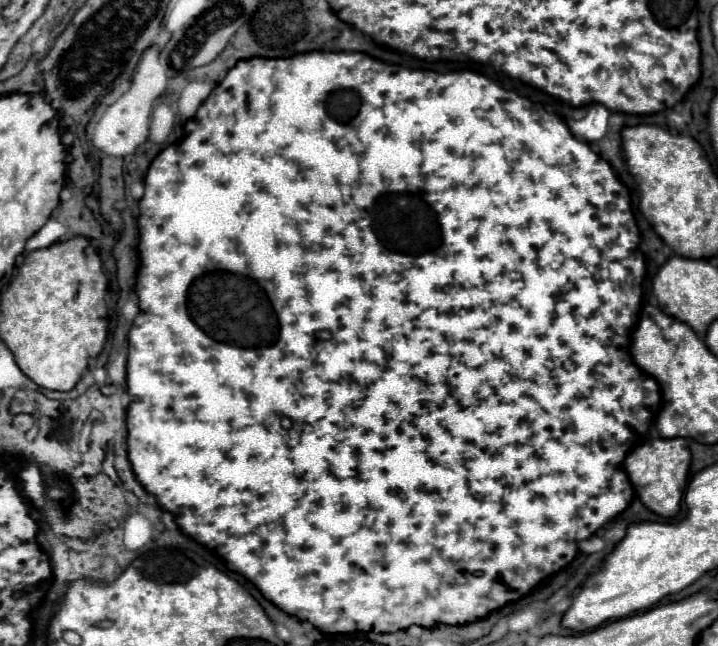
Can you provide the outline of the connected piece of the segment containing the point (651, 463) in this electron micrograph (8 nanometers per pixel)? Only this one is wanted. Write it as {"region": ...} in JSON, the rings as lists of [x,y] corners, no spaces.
{"region":[[[683,438],[673,440],[649,440],[639,444],[635,450],[629,452],[629,456],[623,462],[625,472],[639,496],[639,500],[655,514],[663,518],[673,518],[681,510],[683,492],[687,488],[689,478],[689,466],[691,466],[691,452]]]}

